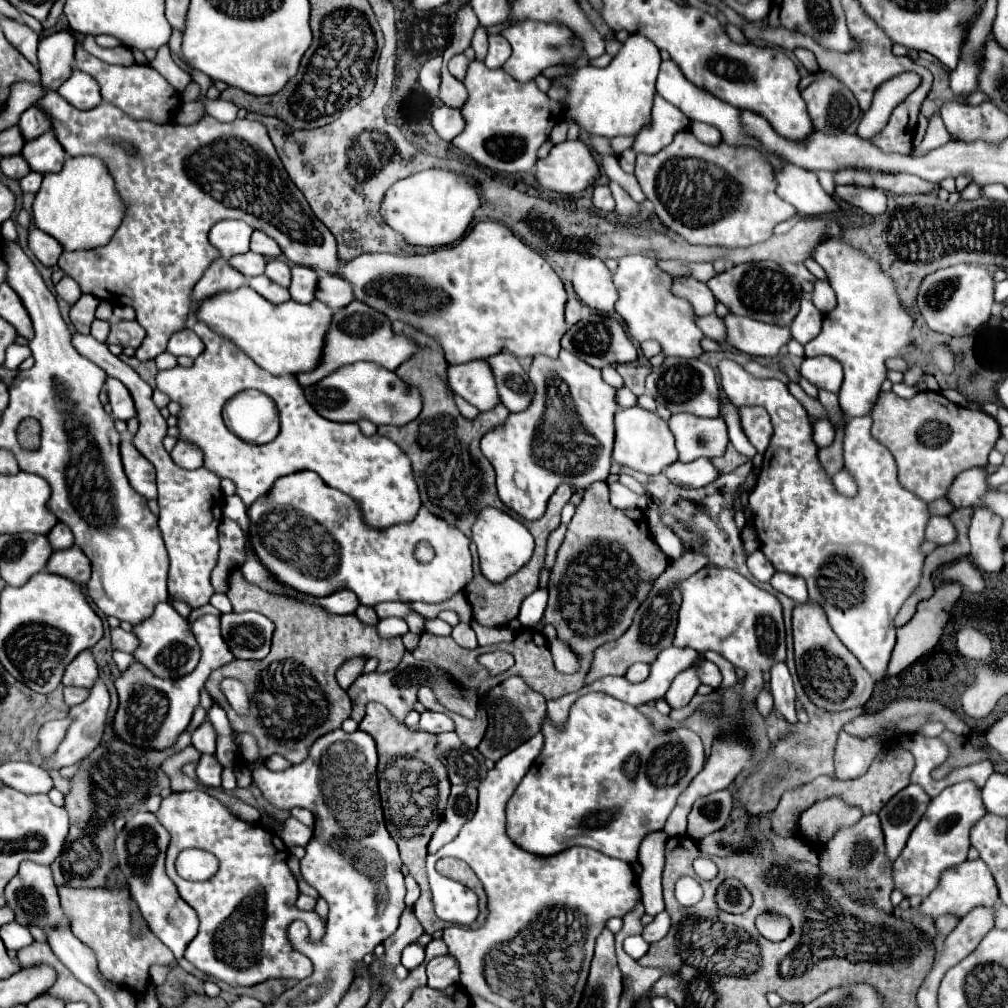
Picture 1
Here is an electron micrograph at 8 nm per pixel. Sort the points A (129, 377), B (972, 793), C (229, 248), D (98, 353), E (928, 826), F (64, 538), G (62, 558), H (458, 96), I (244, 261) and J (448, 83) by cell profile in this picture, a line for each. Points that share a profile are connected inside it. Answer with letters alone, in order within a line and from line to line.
A D
B E
C
F
G
H J
I

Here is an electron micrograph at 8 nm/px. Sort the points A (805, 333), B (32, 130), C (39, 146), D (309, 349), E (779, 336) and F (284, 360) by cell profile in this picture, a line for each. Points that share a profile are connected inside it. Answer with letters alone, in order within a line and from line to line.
A
B
C
D F
E

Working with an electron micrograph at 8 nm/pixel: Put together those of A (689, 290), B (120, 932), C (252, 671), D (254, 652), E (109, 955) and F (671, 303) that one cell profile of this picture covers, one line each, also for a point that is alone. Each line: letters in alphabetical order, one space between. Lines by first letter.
A
B E
C
D
F

